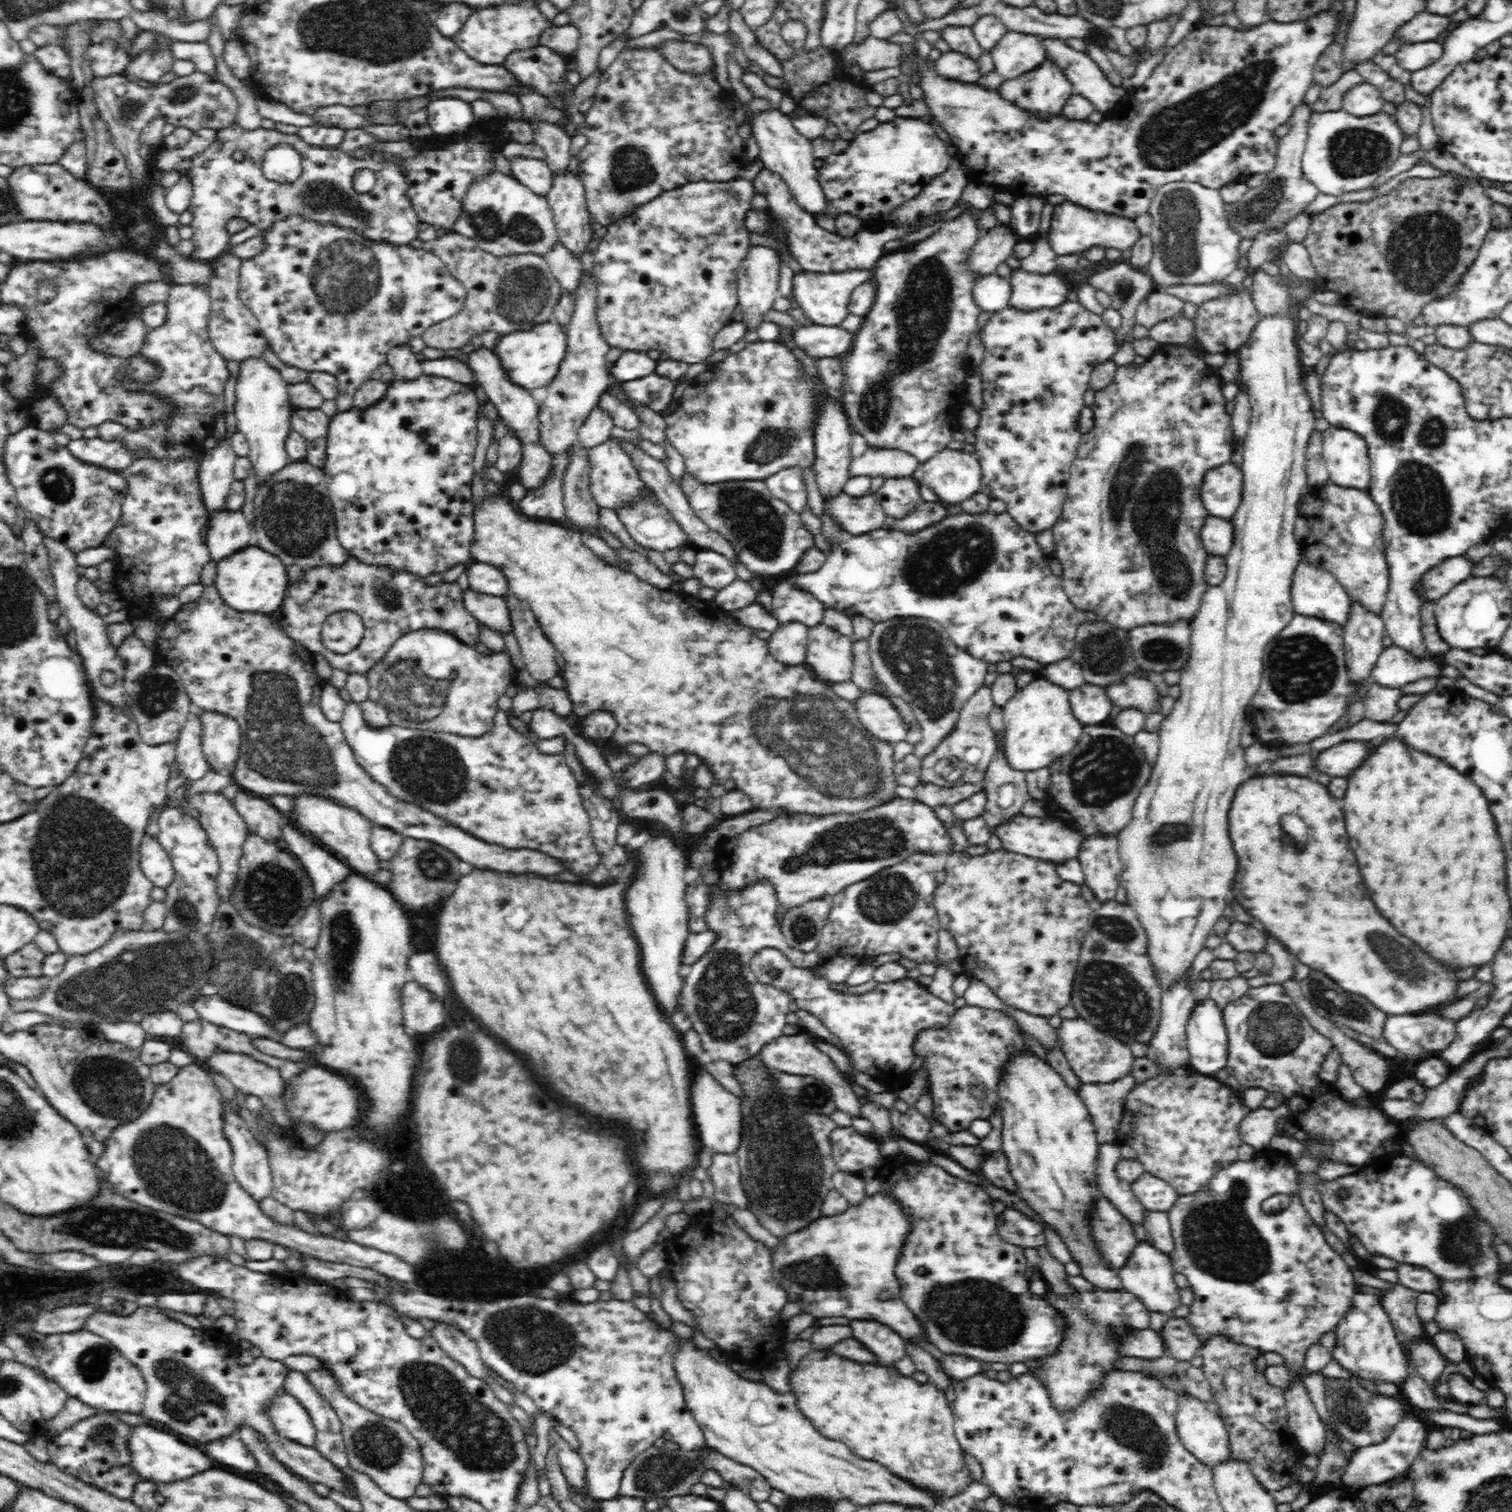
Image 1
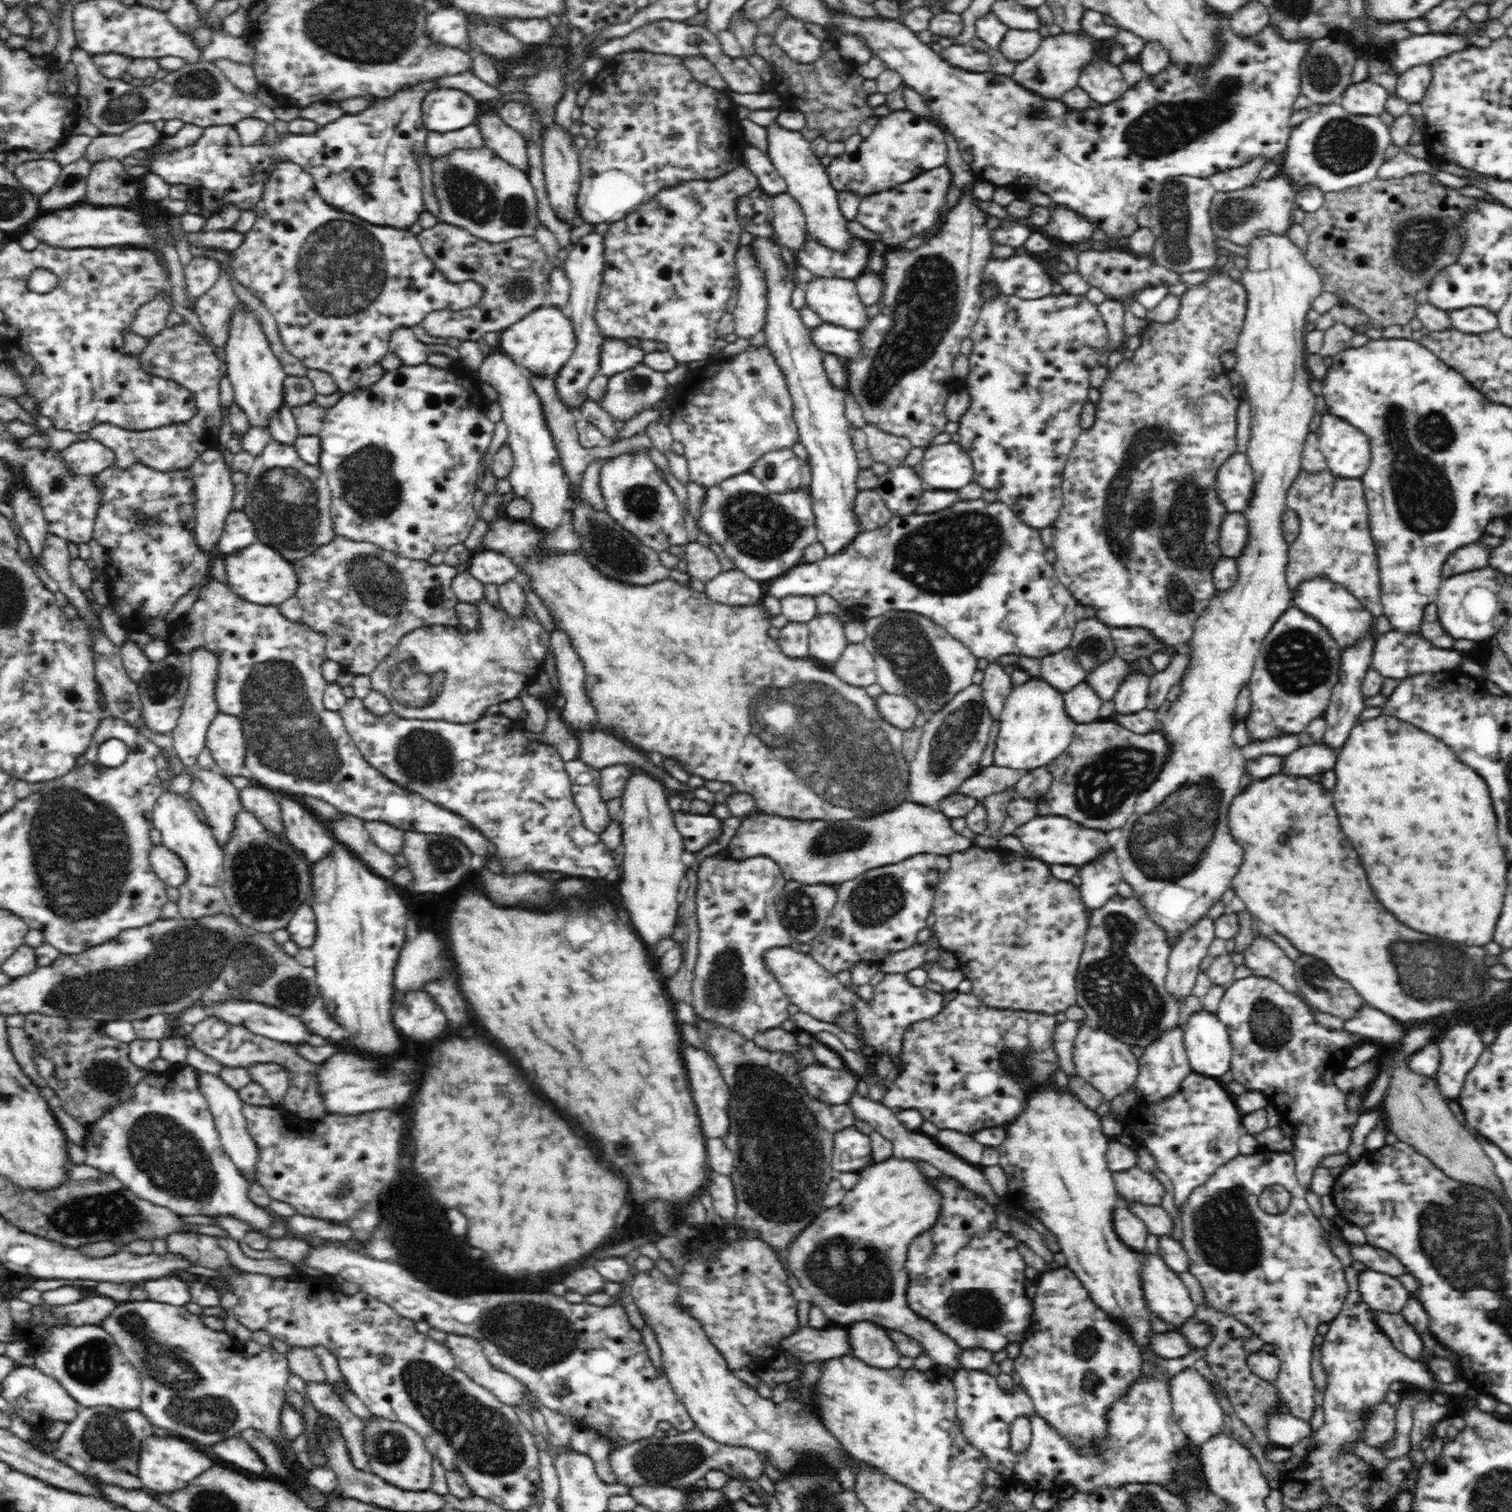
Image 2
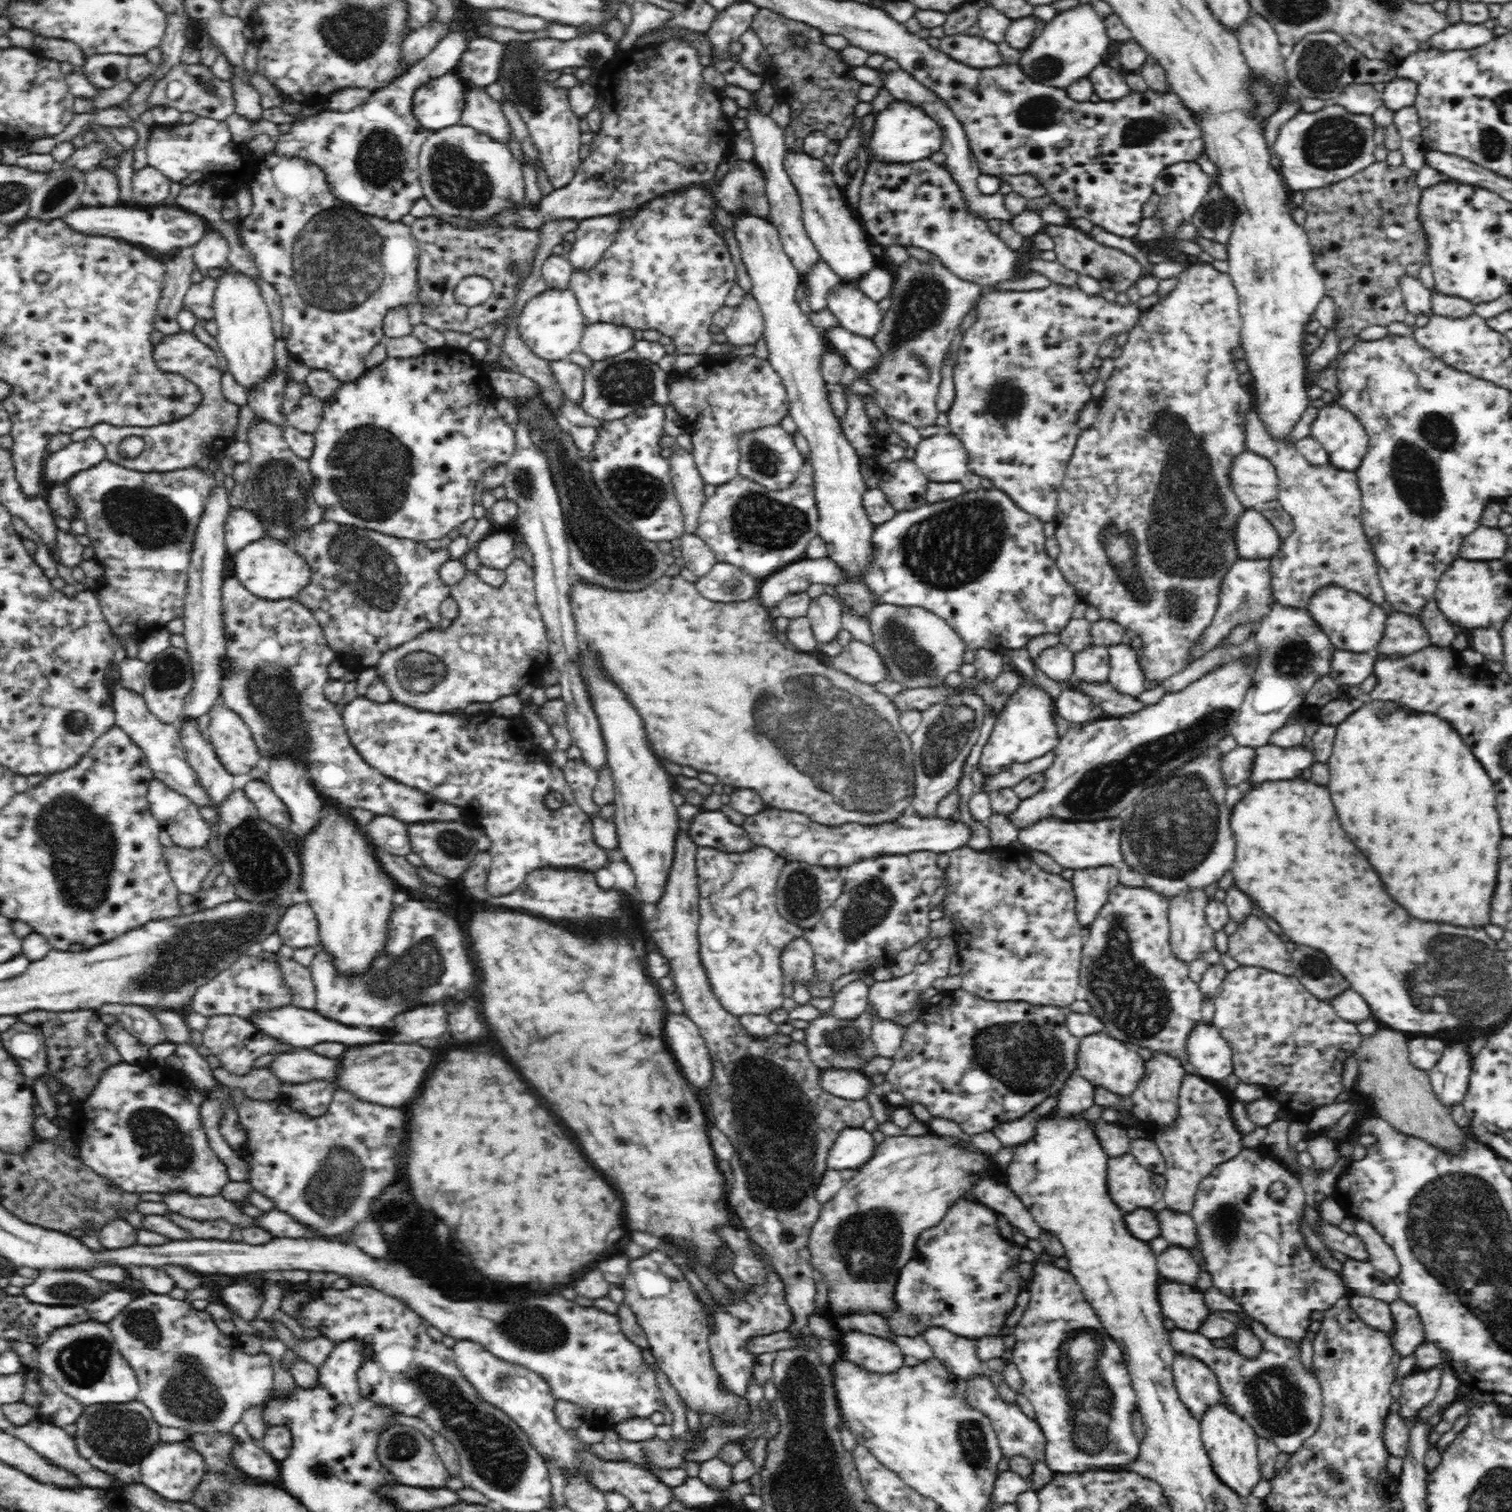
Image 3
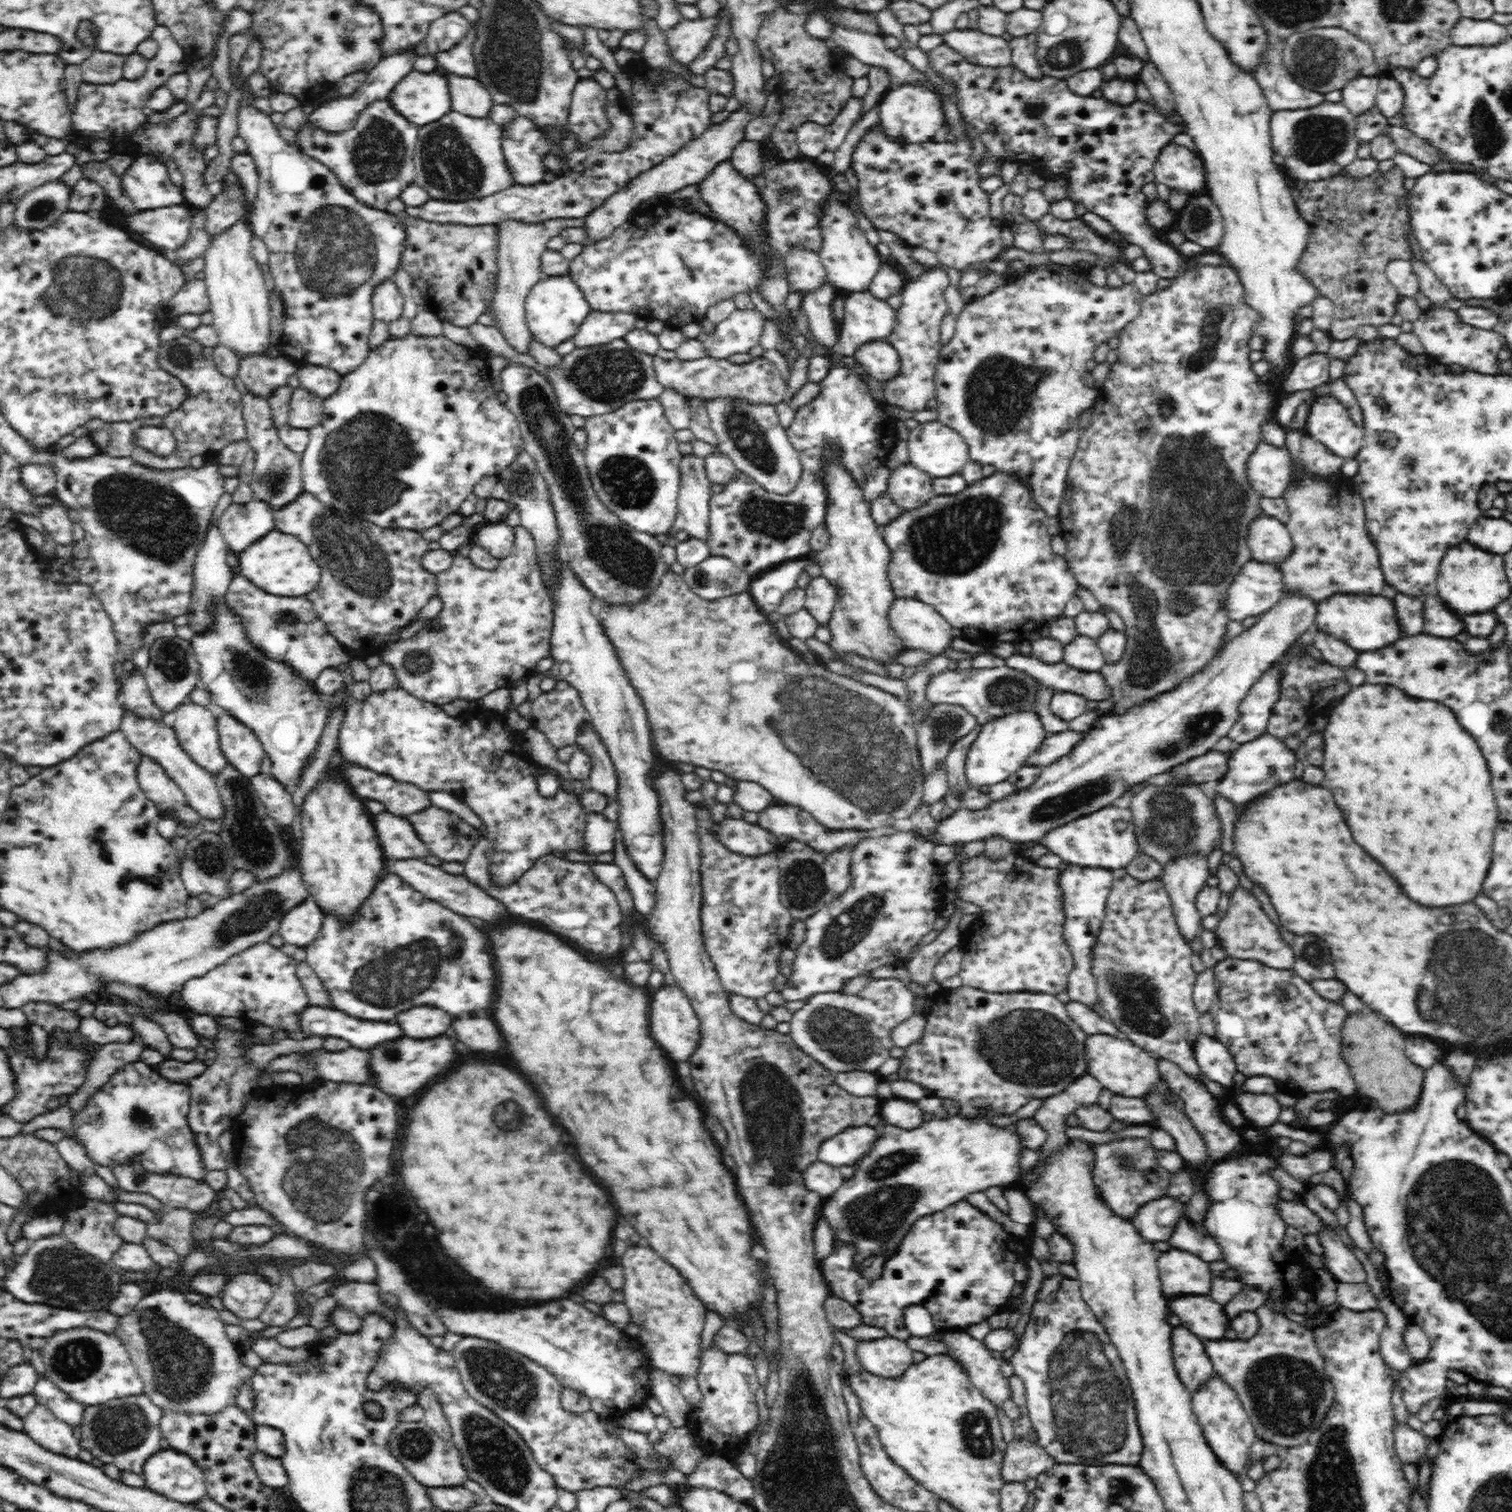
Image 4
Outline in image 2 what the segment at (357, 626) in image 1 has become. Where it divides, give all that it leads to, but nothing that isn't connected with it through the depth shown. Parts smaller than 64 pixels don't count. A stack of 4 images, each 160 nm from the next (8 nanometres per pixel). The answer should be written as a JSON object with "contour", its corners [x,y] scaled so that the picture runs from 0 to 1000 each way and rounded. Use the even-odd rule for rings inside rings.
{"contour":[[[142,382],[133,389],[126,405],[113,413],[113,421],[110,425],[118,435],[123,437],[131,427],[136,427],[144,432],[146,439],[143,464],[146,471],[159,475],[163,491],[162,510],[169,519],[183,524],[214,529],[239,543],[254,543],[268,550],[300,552],[311,560],[312,565],[319,566],[320,571],[321,567],[326,566],[327,560],[325,556],[307,540],[266,521],[241,503],[229,483],[224,470],[214,467],[214,460],[218,451],[213,447],[213,439],[217,436],[217,429],[216,421],[212,418],[204,412],[193,411],[185,400],[163,397],[151,386],[143,385]]]}

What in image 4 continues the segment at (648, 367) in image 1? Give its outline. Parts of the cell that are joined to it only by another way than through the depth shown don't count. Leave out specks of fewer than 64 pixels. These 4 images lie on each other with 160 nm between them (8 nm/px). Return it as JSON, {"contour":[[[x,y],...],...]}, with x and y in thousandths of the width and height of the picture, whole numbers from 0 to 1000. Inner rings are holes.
{"contour":[[[392,205],[378,222],[380,228],[392,229],[412,224],[420,214],[419,206],[399,206]]]}

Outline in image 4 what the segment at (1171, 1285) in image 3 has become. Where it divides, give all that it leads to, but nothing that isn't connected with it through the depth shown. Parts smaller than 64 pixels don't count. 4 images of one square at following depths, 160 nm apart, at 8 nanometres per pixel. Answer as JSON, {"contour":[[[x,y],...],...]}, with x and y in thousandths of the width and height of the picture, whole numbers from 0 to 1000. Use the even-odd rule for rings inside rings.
{"contour":[[[801,857],[776,858],[772,864],[778,867],[782,876],[797,887],[808,886],[814,878],[810,863]]]}

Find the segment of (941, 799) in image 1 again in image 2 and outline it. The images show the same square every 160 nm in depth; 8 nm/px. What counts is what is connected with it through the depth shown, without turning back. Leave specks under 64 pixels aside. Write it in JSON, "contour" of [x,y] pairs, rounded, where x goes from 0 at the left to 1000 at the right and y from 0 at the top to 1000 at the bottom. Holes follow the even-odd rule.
{"contour":[[[657,506],[651,507],[648,511],[635,519],[632,524],[649,530],[655,526],[671,522],[672,518],[679,510]]]}

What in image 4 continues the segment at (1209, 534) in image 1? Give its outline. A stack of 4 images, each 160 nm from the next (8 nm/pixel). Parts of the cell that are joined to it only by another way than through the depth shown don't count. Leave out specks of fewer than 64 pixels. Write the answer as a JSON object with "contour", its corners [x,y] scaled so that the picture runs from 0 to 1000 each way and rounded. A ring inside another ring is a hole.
{"contour":[[[835,341],[827,349],[826,362],[829,371],[845,374],[855,366],[856,358],[851,347]]]}

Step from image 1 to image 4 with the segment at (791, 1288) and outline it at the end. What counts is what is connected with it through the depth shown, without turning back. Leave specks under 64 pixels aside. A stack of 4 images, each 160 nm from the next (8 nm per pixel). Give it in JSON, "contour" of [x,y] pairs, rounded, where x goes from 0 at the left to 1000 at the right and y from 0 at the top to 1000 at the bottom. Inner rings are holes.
{"contour":[[[634,734],[632,737],[624,737],[611,741],[605,747],[597,747],[587,744],[577,761],[565,770],[565,776],[546,793],[544,803],[550,813],[550,817],[565,823],[565,837],[570,845],[576,847],[581,845],[584,835],[593,826],[597,816],[599,816],[605,806],[638,794],[643,788],[651,788],[655,784],[665,786],[674,783],[677,776],[675,766],[676,761],[679,761],[677,752],[673,749],[672,744],[663,746],[656,743],[655,740],[647,737],[636,737]],[[632,879],[625,880],[623,888],[627,892],[626,895],[636,900],[641,907],[642,913],[659,931],[669,926],[667,911],[661,907],[663,899],[657,898],[650,887],[643,885],[639,880]]]}

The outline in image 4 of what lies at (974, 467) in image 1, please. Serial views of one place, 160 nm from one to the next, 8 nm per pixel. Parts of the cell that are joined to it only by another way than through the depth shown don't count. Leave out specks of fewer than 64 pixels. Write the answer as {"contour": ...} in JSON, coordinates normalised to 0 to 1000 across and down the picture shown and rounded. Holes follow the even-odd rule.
{"contour":[[[614,278],[604,282],[601,288],[600,298],[601,306],[617,316],[636,313],[636,310],[642,304],[641,295],[636,288],[621,278]]]}

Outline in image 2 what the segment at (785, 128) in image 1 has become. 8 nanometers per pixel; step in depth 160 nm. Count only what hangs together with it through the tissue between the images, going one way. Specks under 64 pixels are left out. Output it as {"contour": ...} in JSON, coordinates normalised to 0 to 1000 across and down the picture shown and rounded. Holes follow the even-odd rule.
{"contour":[[[511,81],[507,84],[507,87],[507,102],[515,114],[519,118],[521,126],[529,134],[532,143],[534,156],[542,162],[560,169],[564,165],[565,160],[568,158],[561,152],[562,145],[556,139],[554,126],[549,120],[547,110],[542,108],[542,104],[537,101],[535,93],[529,87],[520,86]]]}

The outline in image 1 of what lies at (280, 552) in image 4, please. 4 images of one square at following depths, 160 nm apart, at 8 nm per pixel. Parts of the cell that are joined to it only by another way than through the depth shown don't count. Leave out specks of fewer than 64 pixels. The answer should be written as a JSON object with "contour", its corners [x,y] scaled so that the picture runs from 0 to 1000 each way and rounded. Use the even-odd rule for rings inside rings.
{"contour":[[[169,360],[144,372],[144,374],[142,386],[147,396],[156,403],[181,405],[187,399],[192,386],[187,370]]]}

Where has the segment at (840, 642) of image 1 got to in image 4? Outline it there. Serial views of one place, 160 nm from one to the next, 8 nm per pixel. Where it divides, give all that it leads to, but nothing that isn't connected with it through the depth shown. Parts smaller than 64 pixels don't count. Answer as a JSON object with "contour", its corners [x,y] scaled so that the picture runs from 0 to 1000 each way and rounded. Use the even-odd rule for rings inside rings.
{"contour":[[[537,381],[531,390],[532,391],[532,402],[538,407],[542,413],[545,414],[551,403],[553,389],[548,382]]]}

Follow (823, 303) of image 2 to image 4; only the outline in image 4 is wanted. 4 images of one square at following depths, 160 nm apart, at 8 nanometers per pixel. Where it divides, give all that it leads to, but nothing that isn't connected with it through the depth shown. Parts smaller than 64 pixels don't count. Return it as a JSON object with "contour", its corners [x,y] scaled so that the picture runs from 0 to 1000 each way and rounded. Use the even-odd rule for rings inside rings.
{"contour":[[[575,193],[563,194],[558,197],[558,211],[556,213],[556,224],[553,231],[558,235],[564,235],[569,229],[575,226],[586,226],[591,220],[593,213],[593,205],[587,199],[579,197]]]}

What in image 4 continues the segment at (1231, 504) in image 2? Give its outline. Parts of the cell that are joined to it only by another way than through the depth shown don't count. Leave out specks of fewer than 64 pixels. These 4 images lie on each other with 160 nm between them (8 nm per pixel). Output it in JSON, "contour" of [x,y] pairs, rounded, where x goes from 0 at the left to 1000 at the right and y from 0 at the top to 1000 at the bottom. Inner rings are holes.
{"contour":[[[834,292],[827,301],[825,315],[834,329],[847,329],[856,317],[855,310],[851,294]]]}

